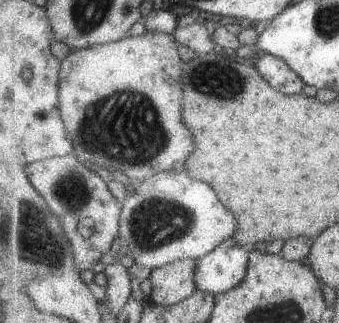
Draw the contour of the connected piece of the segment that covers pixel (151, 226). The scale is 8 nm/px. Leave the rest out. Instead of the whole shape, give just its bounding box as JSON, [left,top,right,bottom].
[120,171,238,270]

